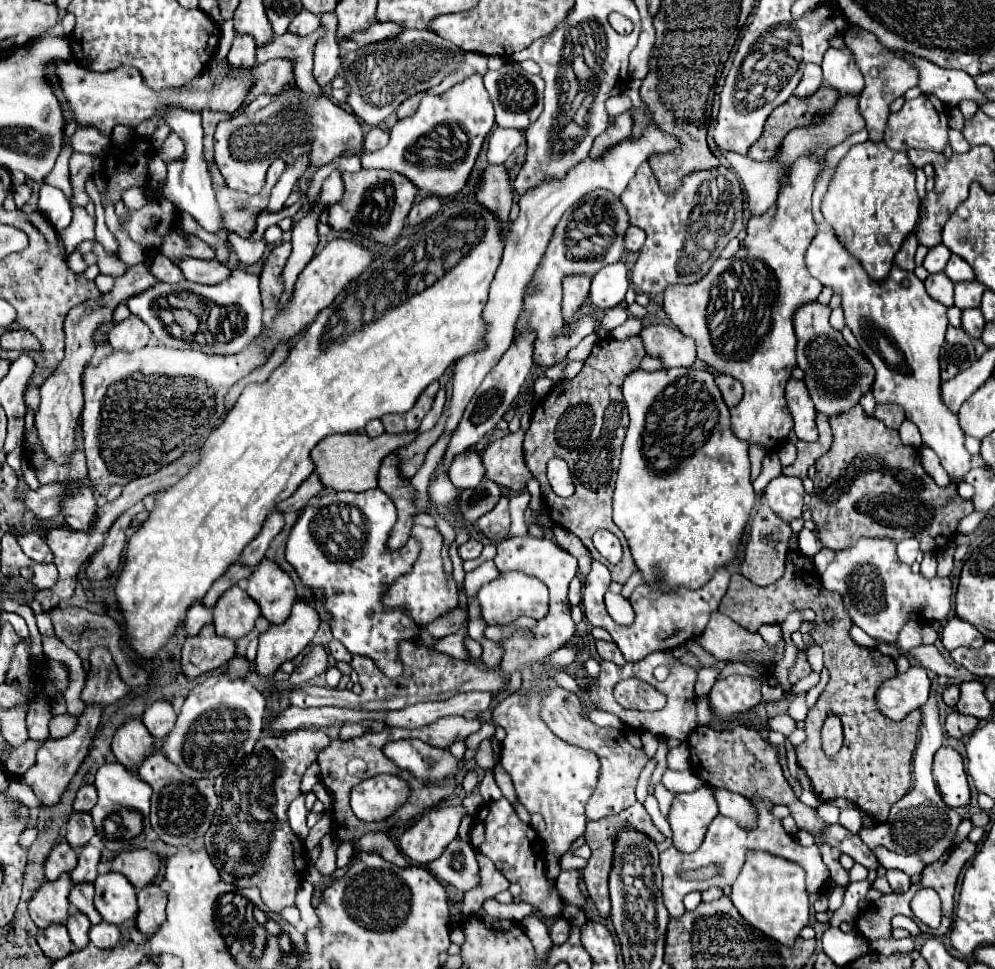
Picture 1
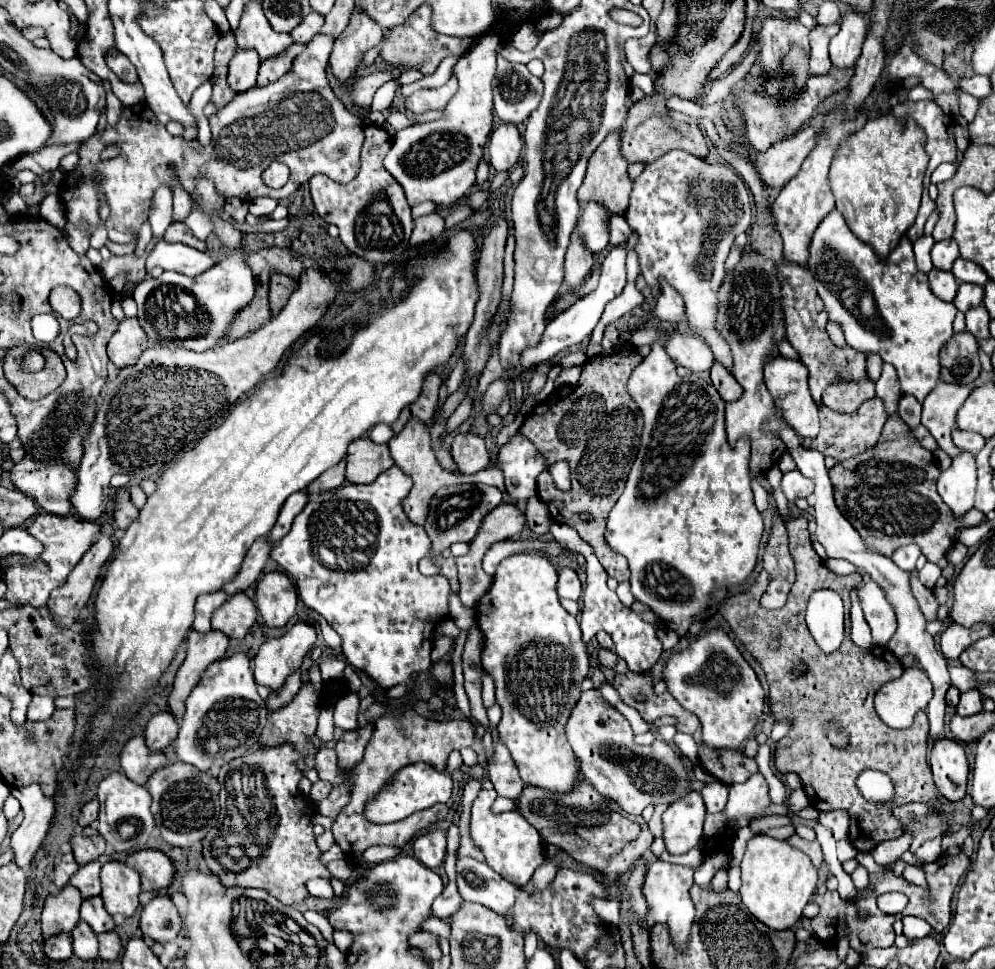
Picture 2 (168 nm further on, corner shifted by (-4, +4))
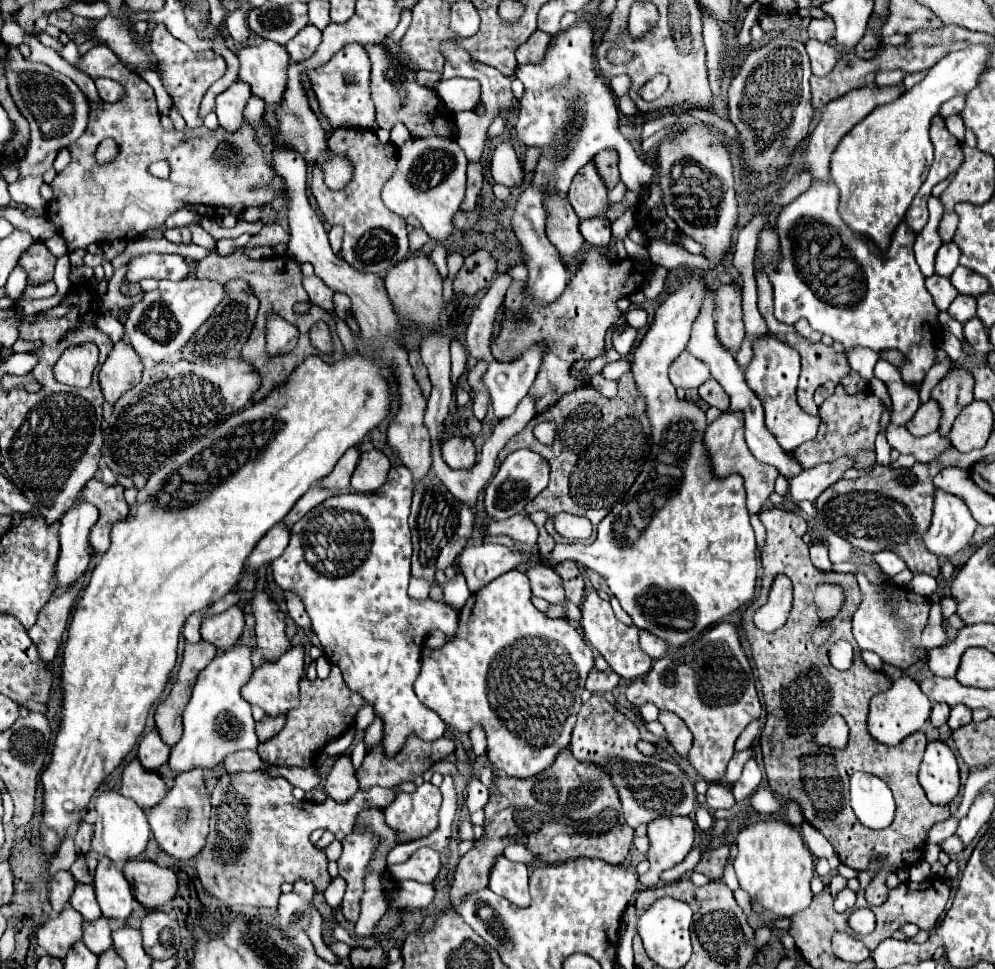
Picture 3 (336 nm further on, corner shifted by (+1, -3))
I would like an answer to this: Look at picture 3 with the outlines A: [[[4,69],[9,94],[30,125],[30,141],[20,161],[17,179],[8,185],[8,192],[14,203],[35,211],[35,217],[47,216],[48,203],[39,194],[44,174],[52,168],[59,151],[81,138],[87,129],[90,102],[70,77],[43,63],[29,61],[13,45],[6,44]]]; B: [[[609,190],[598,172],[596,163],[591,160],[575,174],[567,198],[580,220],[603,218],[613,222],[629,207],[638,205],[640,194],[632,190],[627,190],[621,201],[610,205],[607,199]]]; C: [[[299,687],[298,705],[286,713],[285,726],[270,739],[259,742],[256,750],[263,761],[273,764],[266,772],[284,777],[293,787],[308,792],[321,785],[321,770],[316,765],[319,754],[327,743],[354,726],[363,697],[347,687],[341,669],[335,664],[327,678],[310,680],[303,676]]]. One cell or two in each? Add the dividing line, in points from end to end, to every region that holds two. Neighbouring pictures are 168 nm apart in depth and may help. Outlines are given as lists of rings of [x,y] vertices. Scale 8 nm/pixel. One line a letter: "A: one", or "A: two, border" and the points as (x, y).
A: one
B: one
C: two, border (315, 764), (304, 767), (294, 765), (273, 766)

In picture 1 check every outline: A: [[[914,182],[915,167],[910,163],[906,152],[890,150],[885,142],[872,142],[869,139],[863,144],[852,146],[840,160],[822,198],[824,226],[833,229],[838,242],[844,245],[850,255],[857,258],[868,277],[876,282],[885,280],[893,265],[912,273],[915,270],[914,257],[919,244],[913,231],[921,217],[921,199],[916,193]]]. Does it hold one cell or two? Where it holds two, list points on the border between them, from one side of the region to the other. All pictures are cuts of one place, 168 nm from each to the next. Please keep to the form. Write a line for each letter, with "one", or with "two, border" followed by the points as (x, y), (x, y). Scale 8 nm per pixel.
A: two, border (912, 233), (902, 242), (895, 254), (893, 258), (895, 264)

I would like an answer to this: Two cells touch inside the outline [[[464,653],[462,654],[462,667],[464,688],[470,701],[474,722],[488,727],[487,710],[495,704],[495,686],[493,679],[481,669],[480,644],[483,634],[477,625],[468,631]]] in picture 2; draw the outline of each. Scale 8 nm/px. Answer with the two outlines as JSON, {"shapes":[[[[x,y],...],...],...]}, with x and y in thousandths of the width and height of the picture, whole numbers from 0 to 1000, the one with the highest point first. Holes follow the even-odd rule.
{"shapes":[[[[475,645],[470,651],[466,674],[464,675],[464,688],[466,698],[466,710],[472,723],[476,745],[490,750],[489,733],[486,731],[483,720],[484,690],[482,665],[485,654],[479,645]]],[[[484,692],[484,702],[485,711],[483,720],[486,731],[490,733],[497,727],[497,708],[495,706],[495,701],[489,693]]]]}

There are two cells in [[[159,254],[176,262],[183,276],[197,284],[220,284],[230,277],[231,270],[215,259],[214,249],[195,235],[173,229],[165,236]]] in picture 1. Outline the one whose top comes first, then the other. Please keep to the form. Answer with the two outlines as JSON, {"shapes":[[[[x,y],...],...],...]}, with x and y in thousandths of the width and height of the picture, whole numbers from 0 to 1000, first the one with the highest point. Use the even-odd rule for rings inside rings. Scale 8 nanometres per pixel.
{"shapes":[[[[180,235],[174,236],[166,244],[160,262],[169,265],[174,270],[180,270],[184,265],[202,268],[216,267],[215,257],[209,251],[196,243],[184,240]]],[[[184,265],[182,269],[177,270],[177,273],[183,279],[187,289],[198,293],[221,293],[228,289],[232,282],[231,277],[218,267],[202,268]]]]}

